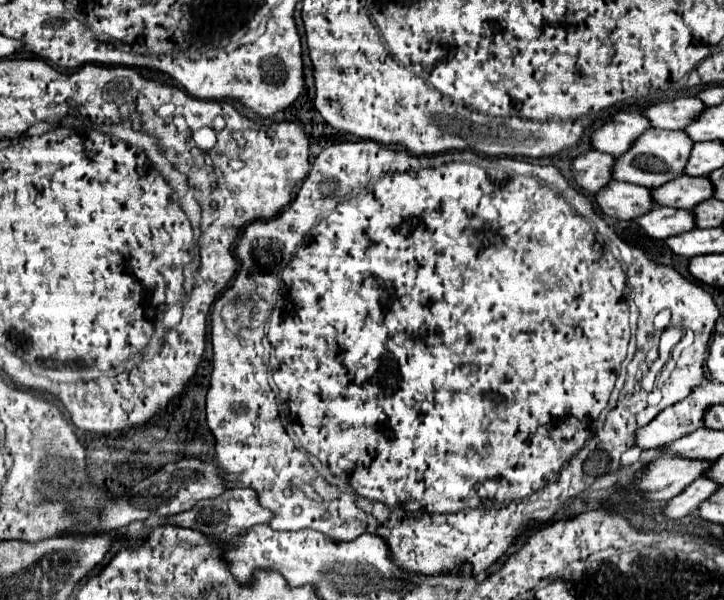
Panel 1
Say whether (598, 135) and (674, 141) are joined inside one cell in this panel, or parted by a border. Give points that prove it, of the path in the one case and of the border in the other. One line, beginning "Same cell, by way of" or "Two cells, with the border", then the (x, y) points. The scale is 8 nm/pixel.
Two cells, with the border (617, 157), (624, 156), (625, 152), (628, 152), (629, 148), (632, 148), (633, 144), (636, 144), (636, 141), (652, 127)

